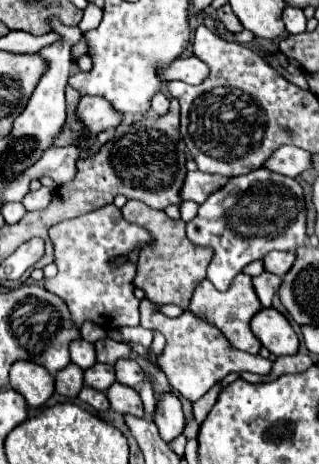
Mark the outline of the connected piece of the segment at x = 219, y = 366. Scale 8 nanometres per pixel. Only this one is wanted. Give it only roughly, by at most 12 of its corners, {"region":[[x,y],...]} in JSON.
{"region":[[149,299],[141,325],[167,345],[157,357],[189,401],[237,371],[267,375],[271,359],[235,349],[189,309],[169,319]]}

